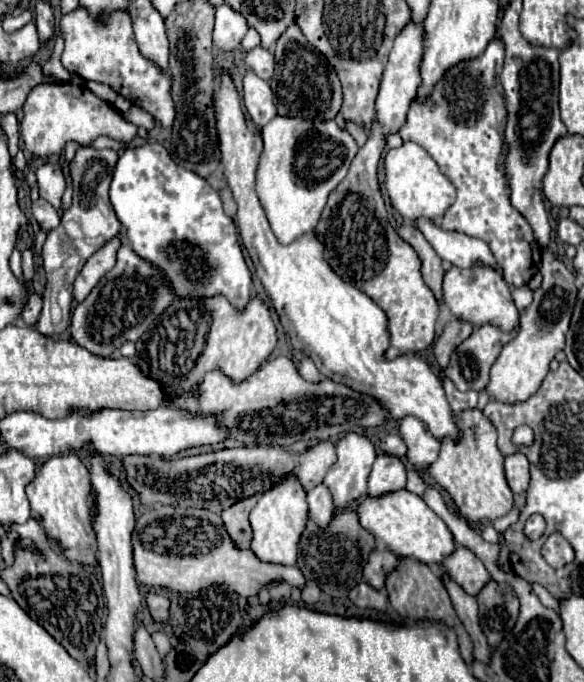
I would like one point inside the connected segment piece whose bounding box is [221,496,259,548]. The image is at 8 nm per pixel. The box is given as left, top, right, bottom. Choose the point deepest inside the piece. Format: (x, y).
(236, 517)

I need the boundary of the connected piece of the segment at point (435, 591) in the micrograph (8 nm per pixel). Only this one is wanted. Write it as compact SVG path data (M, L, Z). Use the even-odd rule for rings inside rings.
M401 558L399 560L399 566L395 570L391 570L387 574L387 580L385 580L385 586L387 586L387 592L389 592L389 602L391 606L401 614L401 616L409 616L409 618L429 618L429 620L443 620L445 624L453 626L453 630L457 632L457 642L459 642L459 652L463 656L463 660L467 664L473 662L473 646L471 646L471 638L469 634L465 632L463 624L459 622L455 610L453 610L453 604L449 600L449 594L441 582L441 578L423 562L415 560L415 558Z

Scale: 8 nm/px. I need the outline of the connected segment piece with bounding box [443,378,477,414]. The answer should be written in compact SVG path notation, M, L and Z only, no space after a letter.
M443 378L443 388L445 388L445 394L447 394L447 402L449 402L449 406L455 414L461 412L461 410L477 406L477 392L475 390L467 390L467 392L455 390L455 384L447 378Z

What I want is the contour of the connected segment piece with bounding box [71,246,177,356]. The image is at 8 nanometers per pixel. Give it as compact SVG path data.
M121 246L117 252L117 264L101 278L87 300L77 304L71 316L71 338L97 356L111 356L115 348L121 348L123 342L137 342L151 320L155 320L167 306L177 300L177 294L169 288L163 270L151 266L145 258L139 258L131 246Z

